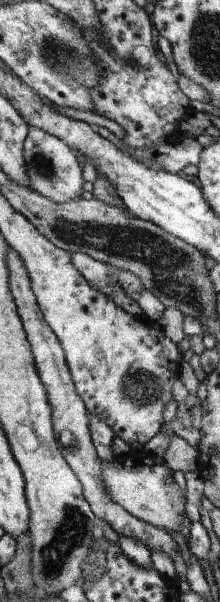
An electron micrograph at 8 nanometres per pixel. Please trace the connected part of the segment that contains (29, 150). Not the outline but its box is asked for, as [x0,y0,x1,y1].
[24,127,82,202]

